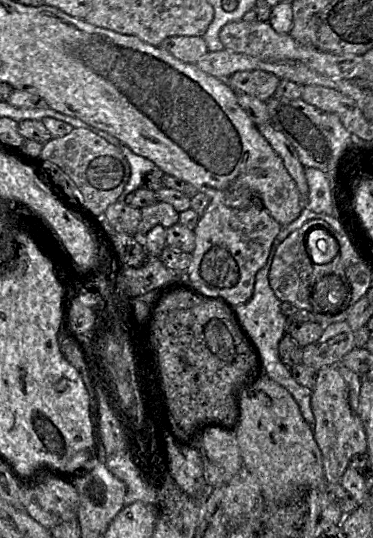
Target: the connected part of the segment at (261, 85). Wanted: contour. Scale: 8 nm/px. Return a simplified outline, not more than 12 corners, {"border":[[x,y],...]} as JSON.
{"border":[[262,70],[239,71],[226,81],[235,93],[266,102],[281,79]]}

